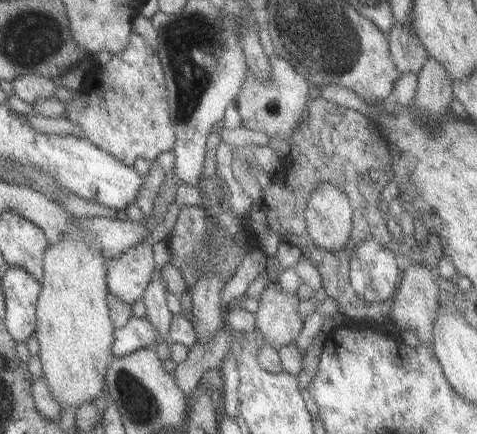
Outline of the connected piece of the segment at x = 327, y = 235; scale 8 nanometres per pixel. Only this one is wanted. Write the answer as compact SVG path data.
M323 183L312 192L311 203L306 206L304 215L306 232L317 247L334 250L348 240L352 226L352 209L347 196L333 185Z

